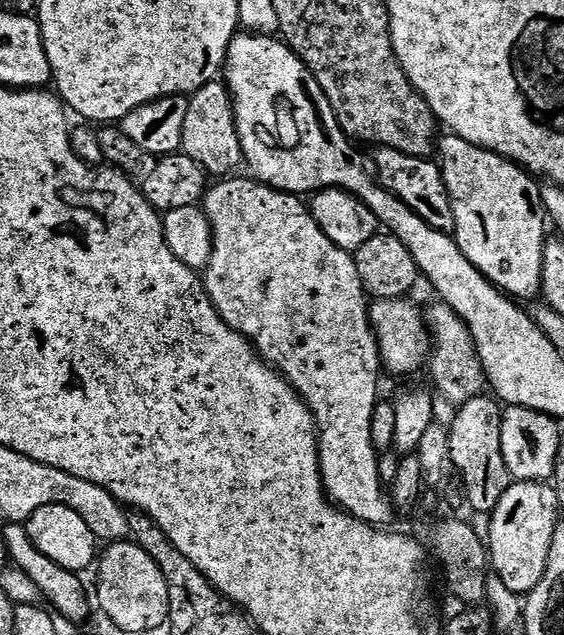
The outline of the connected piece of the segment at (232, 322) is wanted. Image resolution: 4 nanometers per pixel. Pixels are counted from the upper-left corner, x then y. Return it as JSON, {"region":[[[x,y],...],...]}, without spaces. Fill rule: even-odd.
{"region":[[[231,175],[220,185],[213,184],[206,190],[206,194],[201,201],[201,208],[206,213],[211,224],[211,258],[205,270],[205,288],[213,307],[221,315],[221,319],[233,331],[243,334],[248,341],[253,343],[253,348],[262,360],[266,361],[272,369],[281,373],[287,378],[296,393],[306,401],[311,408],[311,414],[315,417],[315,427],[319,439],[319,470],[323,476],[323,489],[327,492],[328,498],[338,505],[344,513],[361,519],[366,525],[376,527],[386,526],[386,521],[393,516],[393,508],[390,496],[385,492],[385,483],[379,478],[381,469],[380,458],[371,461],[374,453],[373,443],[371,443],[371,420],[375,417],[375,400],[379,397],[379,373],[381,362],[379,359],[379,344],[375,338],[375,331],[371,328],[371,314],[369,312],[369,301],[366,290],[362,287],[362,281],[358,278],[357,263],[354,256],[348,250],[337,247],[321,231],[315,218],[311,216],[308,206],[303,205],[298,196],[294,193],[280,193],[277,189],[272,189],[270,185],[262,184],[250,176]]]}

